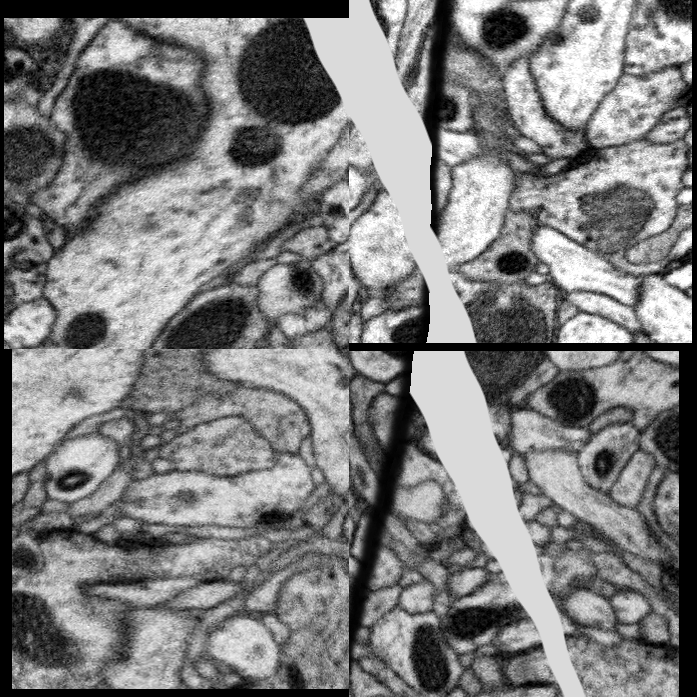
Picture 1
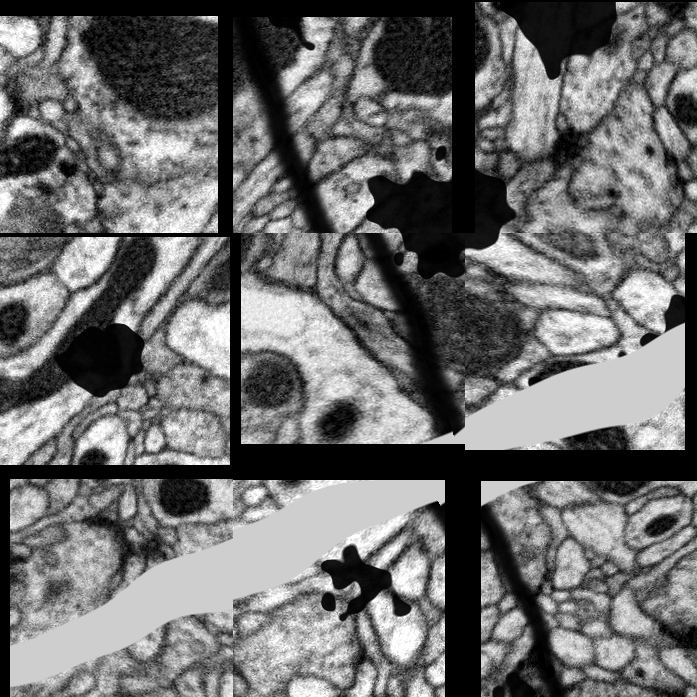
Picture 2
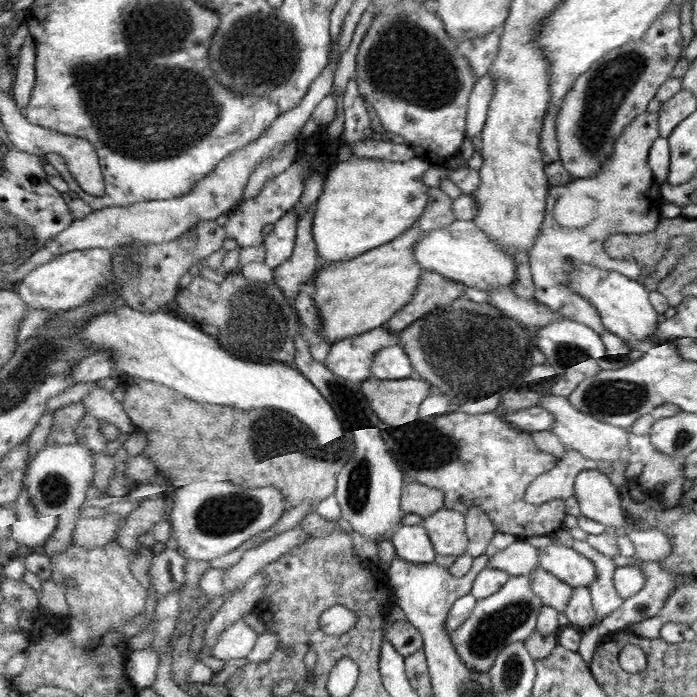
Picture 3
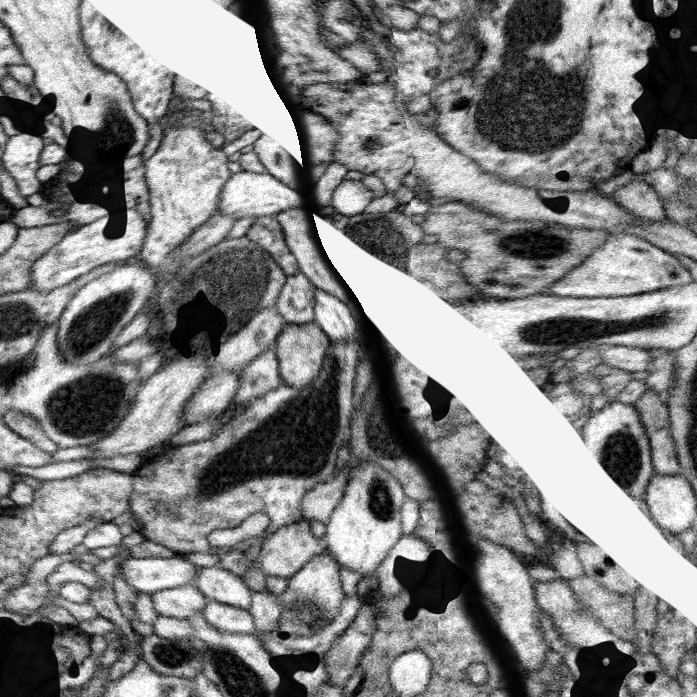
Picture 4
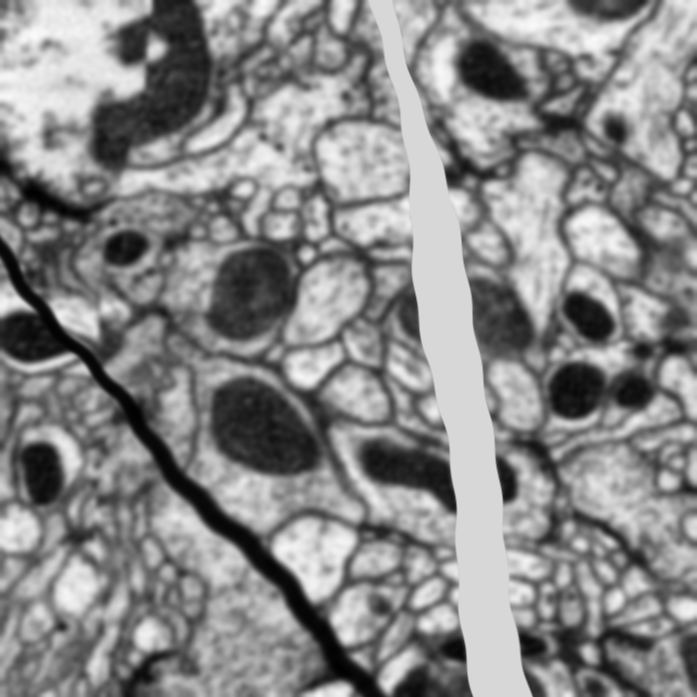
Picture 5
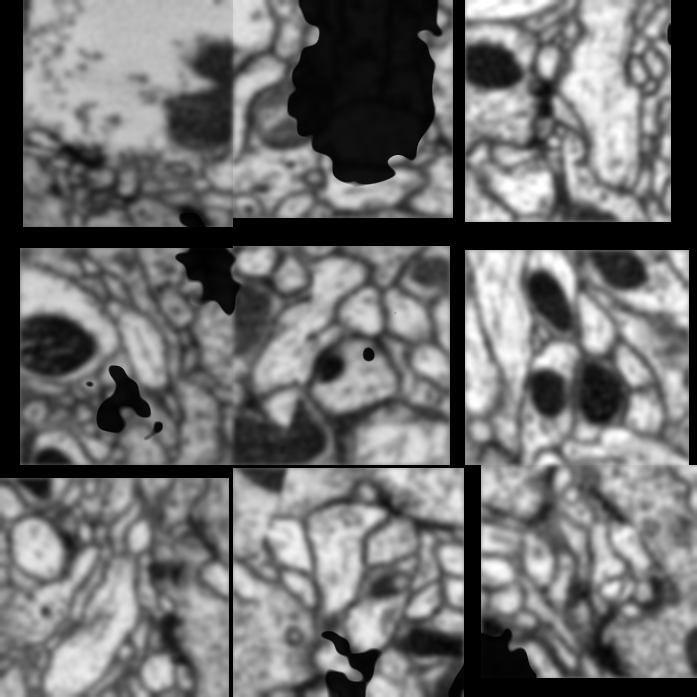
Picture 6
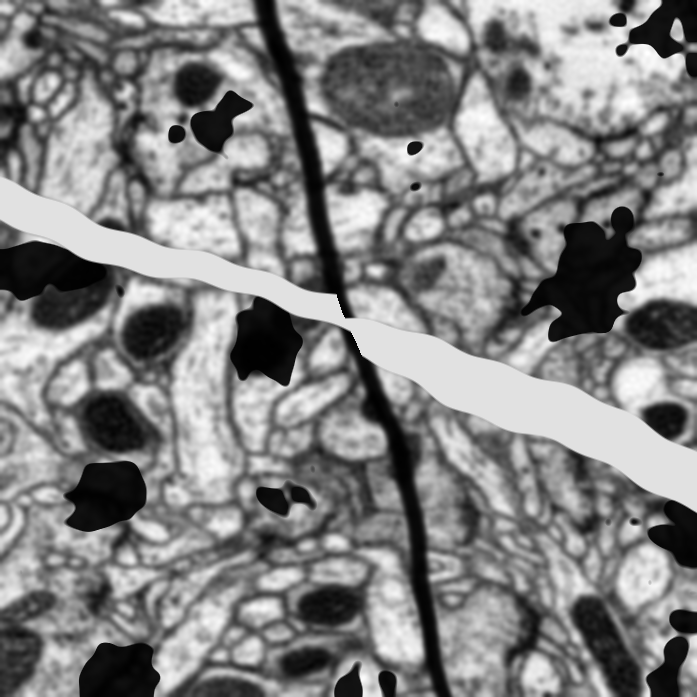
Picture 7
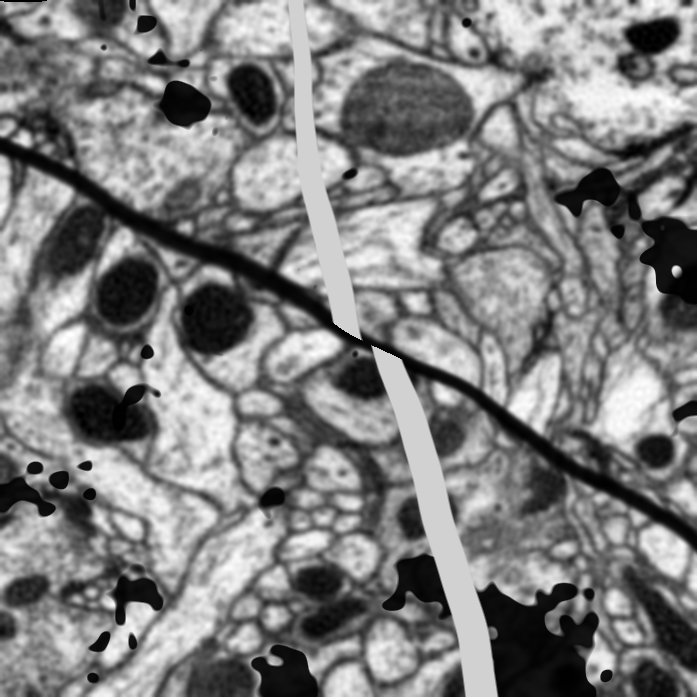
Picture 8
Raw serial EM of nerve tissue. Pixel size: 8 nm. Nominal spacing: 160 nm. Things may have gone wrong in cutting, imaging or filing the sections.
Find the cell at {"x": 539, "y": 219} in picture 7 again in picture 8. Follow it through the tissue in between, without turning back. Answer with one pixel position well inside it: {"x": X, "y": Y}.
{"x": 595, "y": 239}

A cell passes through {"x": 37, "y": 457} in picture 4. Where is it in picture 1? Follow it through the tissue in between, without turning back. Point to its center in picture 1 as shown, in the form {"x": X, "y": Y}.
{"x": 600, "y": 462}

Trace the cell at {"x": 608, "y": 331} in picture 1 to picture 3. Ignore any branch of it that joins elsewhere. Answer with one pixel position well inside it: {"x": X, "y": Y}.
{"x": 575, "y": 349}

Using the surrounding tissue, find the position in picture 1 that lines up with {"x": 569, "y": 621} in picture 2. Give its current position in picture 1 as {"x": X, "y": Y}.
{"x": 549, "y": 569}

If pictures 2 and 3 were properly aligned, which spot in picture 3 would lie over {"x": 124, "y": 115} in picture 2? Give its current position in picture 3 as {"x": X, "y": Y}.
{"x": 101, "y": 143}

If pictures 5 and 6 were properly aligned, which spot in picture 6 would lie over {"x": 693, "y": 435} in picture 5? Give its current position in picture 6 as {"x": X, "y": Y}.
{"x": 677, "y": 456}

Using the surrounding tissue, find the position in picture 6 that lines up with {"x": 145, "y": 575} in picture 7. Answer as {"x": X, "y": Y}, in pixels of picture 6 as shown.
{"x": 583, "y": 542}

